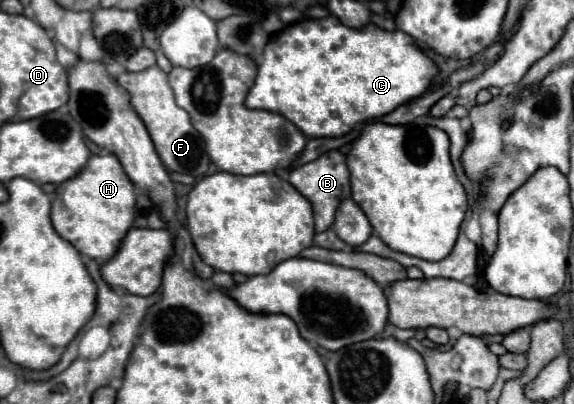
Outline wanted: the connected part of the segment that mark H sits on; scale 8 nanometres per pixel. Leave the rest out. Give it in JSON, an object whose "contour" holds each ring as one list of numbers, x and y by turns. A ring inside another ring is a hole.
{"contour":[[92,155,80,175,58,185,56,199,52,201,52,225,56,233,62,239,70,241,82,255,92,257,102,263,108,261,112,253,116,253,116,245,120,245,120,241,124,239,124,233,132,229,134,213,136,213,136,187,128,179,120,161,114,155]]}

